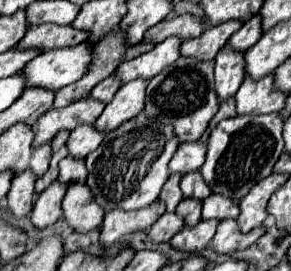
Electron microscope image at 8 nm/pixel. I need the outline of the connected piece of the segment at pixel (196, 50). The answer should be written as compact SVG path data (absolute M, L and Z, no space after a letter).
M226 21L214 27L208 27L200 37L188 39L180 47L180 55L194 57L198 61L210 61L222 49L222 45L242 27L240 21Z

